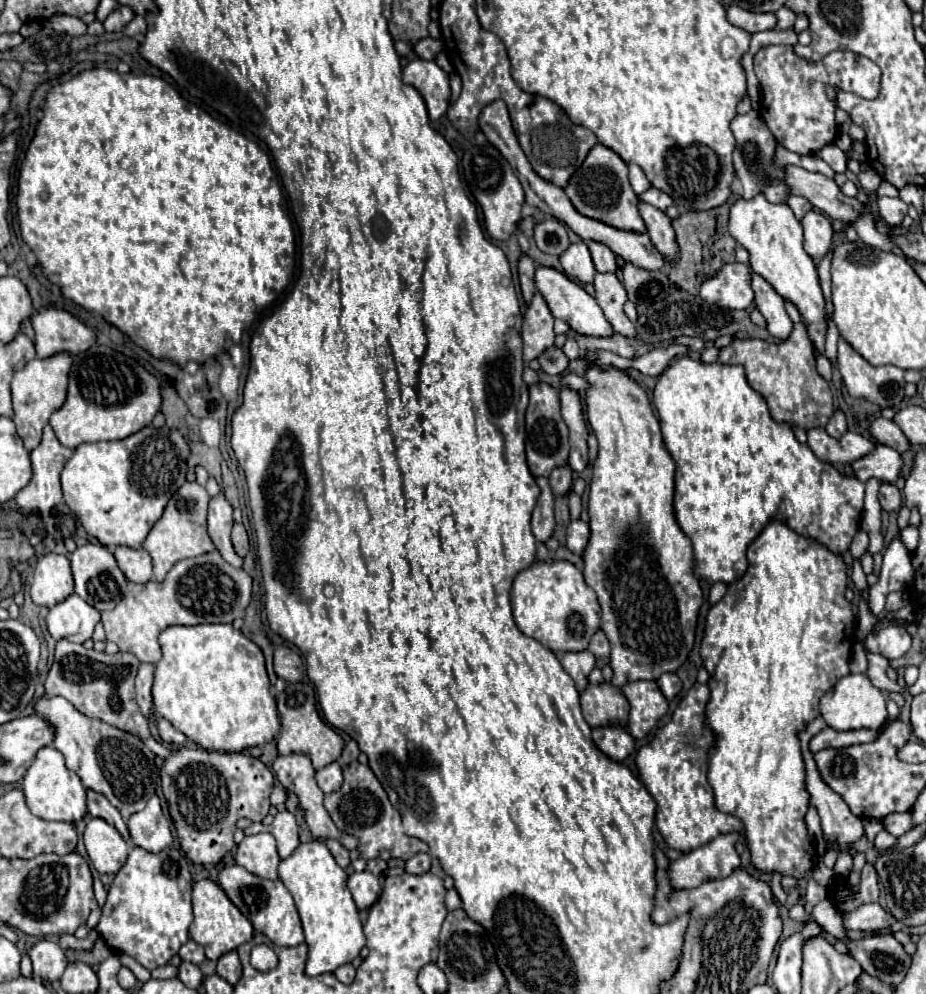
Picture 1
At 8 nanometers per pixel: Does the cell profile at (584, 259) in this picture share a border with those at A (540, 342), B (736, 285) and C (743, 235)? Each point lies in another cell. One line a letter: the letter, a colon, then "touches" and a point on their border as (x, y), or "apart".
A: apart
B: apart
C: apart

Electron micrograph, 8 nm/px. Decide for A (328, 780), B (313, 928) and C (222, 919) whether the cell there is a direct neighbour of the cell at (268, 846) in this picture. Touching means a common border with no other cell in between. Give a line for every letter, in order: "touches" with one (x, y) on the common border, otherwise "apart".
A: apart
B: touches (277, 869)
C: apart

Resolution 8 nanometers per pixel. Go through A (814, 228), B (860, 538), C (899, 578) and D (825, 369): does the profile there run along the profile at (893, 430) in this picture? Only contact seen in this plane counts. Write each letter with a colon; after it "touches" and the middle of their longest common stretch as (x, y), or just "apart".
A: apart
B: apart
C: apart
D: apart

